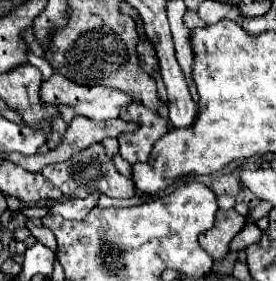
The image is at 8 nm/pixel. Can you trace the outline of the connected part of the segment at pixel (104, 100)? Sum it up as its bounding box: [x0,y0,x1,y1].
[42,71,134,121]

